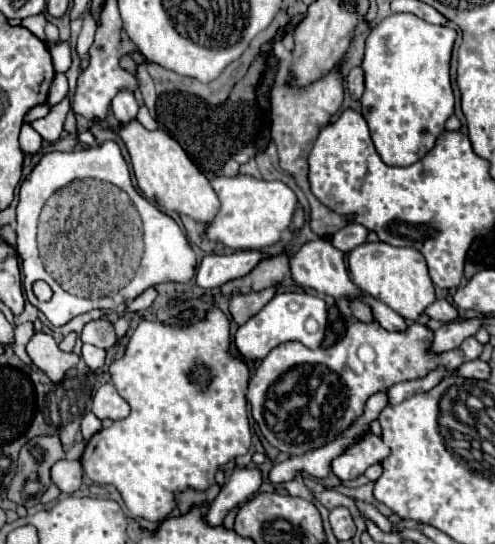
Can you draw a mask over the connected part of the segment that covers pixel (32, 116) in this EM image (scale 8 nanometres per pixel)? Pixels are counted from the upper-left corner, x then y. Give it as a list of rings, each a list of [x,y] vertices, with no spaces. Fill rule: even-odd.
[[[45,103],[45,105],[37,105],[37,107],[33,107],[33,109],[25,115],[25,123],[29,123],[29,125],[31,125],[35,119],[45,117],[49,111],[51,111],[51,105],[47,105],[47,103]]]

